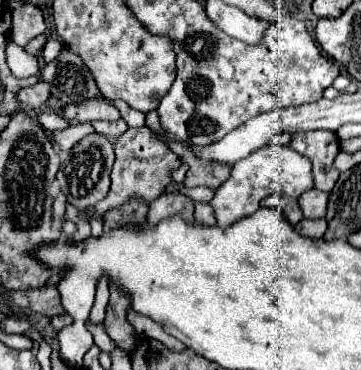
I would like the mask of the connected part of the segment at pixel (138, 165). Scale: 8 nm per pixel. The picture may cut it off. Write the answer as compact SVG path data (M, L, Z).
M128 127L118 137L114 149L116 149L116 163L114 163L114 169L112 169L110 193L108 193L108 197L104 201L100 201L94 207L94 213L100 215L100 217L108 209L122 205L132 195L140 195L146 201L154 201L158 195L162 195L164 187L172 181L172 171L176 171L182 165L182 159L176 153L172 153L168 149L168 145L162 143L156 137L156 133L152 129L148 129L148 127L138 127L138 129Z

